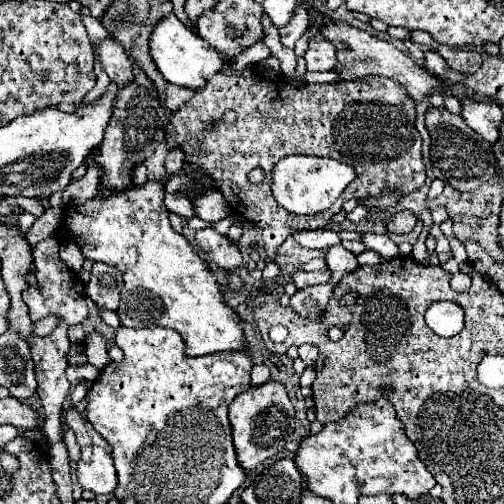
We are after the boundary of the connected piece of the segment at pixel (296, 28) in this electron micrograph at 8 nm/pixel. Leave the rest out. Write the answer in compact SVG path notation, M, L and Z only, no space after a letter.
M301 2L301 4L295 8L295 14L291 16L291 22L289 22L285 28L279 30L279 32L281 32L281 44L287 46L287 48L293 48L293 46L295 46L295 40L307 32L309 18L311 18L311 16L309 16L309 6Z

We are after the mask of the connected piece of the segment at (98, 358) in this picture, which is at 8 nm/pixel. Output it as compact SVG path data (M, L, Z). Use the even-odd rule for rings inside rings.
M93 332L84 340L83 348L85 348L87 362L93 364L95 368L103 370L103 368L111 362L111 358L106 348L106 340L101 334Z

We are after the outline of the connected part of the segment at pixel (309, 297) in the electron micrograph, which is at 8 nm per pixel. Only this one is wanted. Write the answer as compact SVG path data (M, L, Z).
M331 282L297 290L297 292L291 296L291 308L293 308L301 318L319 320L319 318L323 318L323 312L325 312L325 308L327 308L327 304L329 304L331 290L333 290L333 284L331 284Z

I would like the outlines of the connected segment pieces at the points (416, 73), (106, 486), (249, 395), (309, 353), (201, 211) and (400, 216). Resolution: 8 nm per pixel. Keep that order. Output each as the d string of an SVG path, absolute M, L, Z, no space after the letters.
M331 20L331 24L321 26L321 34L329 42L333 42L337 48L337 66L333 70L339 74L341 80L357 80L357 78L365 78L369 74L385 76L385 78L399 82L413 100L423 100L425 96L431 96L435 90L439 90L437 88L439 78L429 74L427 70L421 70L419 66L415 66L415 60L411 56L397 50L391 42L379 40L377 36L373 36L365 30L359 30L351 24L347 24L345 20Z
M101 446L81 448L81 460L77 462L77 480L83 490L95 494L111 494L117 486L117 472L111 454Z
M269 380L241 392L229 406L229 422L233 426L233 444L237 460L245 470L253 470L263 460L283 450L289 436L295 432L295 408L281 382Z
M303 344L299 346L299 358L307 364L307 366L313 366L315 360L317 360L317 348L313 344Z
M207 190L207 194L199 196L193 202L193 212L205 222L217 222L227 218L231 214L231 208L227 206L227 200L223 198L223 194L219 194L219 190Z
M401 210L385 222L385 228L389 233L405 234L411 232L416 223L417 218L409 210Z

